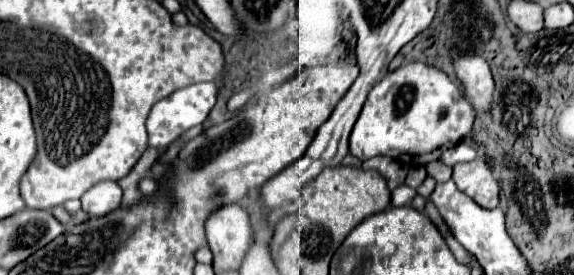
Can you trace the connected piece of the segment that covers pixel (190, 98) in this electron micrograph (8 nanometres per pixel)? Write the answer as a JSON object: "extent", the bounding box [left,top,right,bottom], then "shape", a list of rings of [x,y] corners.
{"extent":[147,82,219,148],"shape":[[[201,82],[201,84],[181,88],[181,90],[173,92],[171,96],[159,100],[147,118],[149,144],[157,146],[157,148],[167,148],[171,142],[175,142],[189,128],[203,124],[217,102],[217,96],[219,96],[219,90],[217,90],[215,82]]]}

